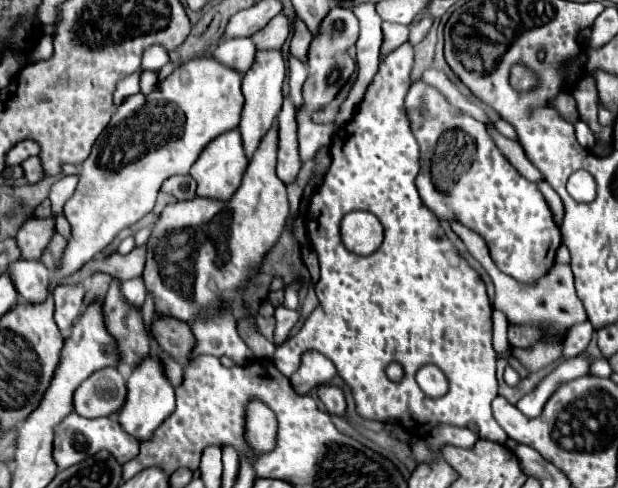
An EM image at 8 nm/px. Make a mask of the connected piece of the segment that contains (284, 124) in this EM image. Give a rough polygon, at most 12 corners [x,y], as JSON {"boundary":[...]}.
{"boundary":[[290,98],[276,118],[278,164],[284,184],[302,168],[294,104]]}

